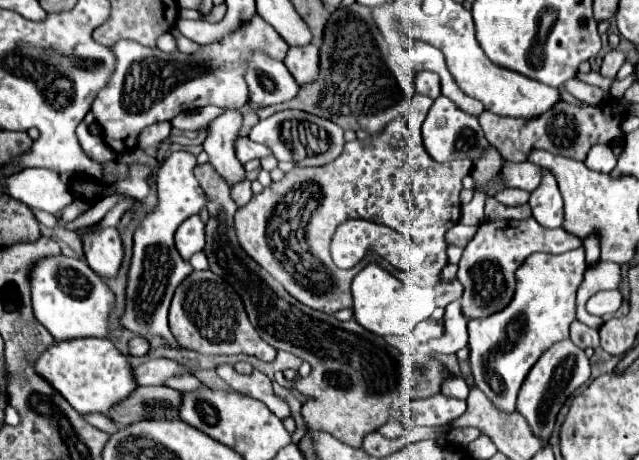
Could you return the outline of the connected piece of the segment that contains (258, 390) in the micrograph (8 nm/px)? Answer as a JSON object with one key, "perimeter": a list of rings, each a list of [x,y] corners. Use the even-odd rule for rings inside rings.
{"perimeter":[[[223,364],[217,368],[217,374],[239,394],[245,394],[245,396],[251,396],[255,400],[261,400],[277,418],[285,420],[291,416],[291,410],[287,406],[285,400],[281,400],[279,396],[275,396],[273,392],[273,386],[271,386],[271,380],[259,372],[259,370],[253,370],[249,376],[245,374],[237,374],[233,372],[233,366],[231,364]]]}

